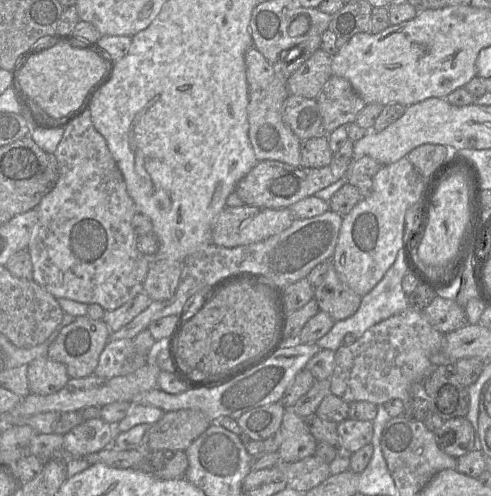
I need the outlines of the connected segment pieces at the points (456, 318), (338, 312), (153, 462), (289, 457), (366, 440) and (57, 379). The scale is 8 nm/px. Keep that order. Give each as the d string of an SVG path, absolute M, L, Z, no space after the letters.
M436 296L422 313L429 324L442 334L447 334L469 324L464 308L458 305L456 300L440 296Z
M330 260L323 281L314 289L319 311L328 313L335 322L341 321L355 314L362 297L341 281Z
M146 450L137 469L158 479L185 478L188 469L185 451Z
M285 408L285 412L279 430L282 435L282 443L277 453L280 457L281 462L297 462L315 454L317 441L310 433L307 425L304 422L304 418L301 418L300 416L295 414L292 408Z
M346 419L337 424L339 449L351 455L365 445L371 444L373 438L373 421Z
M48 356L39 357L26 366L29 392L48 395L61 390L70 377L64 364Z

